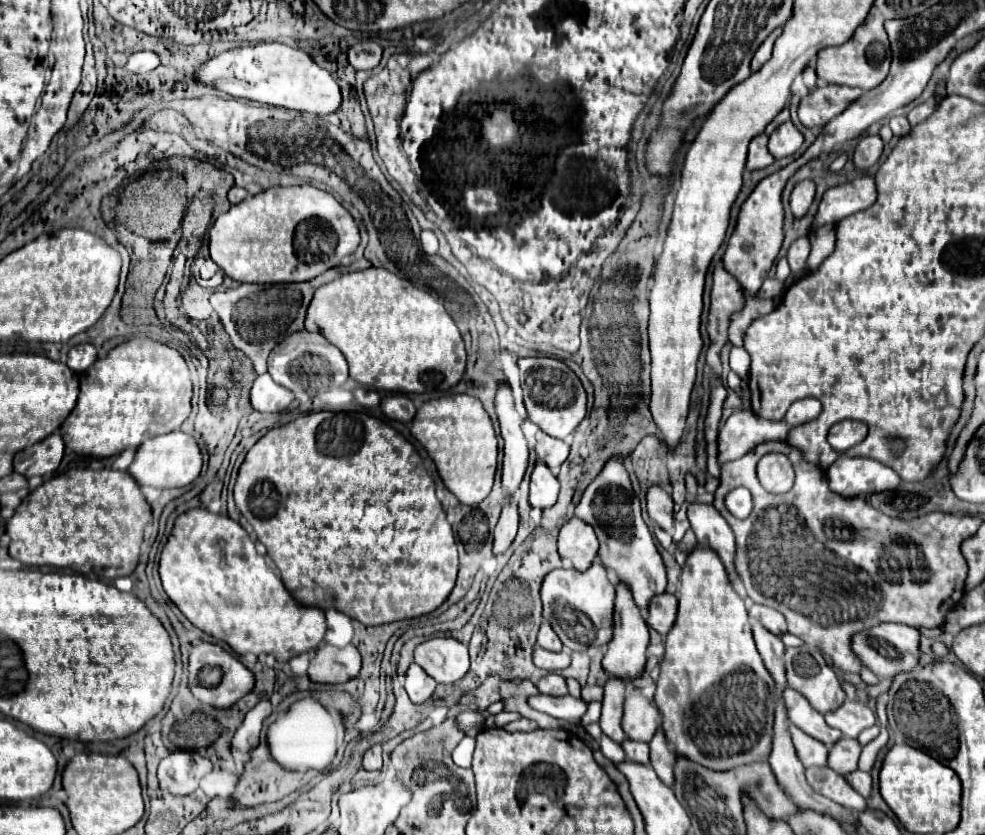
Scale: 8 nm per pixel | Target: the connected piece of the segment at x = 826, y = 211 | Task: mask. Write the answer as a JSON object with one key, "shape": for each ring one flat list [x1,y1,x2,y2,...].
{"shape":[[859,176,851,182,835,186,825,192,813,228,821,224,835,224,855,212,869,208,877,198,875,180,871,176]]}

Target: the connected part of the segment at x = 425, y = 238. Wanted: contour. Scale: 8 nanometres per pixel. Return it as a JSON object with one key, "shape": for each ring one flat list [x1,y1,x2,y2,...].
{"shape":[[423,230,421,232,421,246,425,254,437,254,437,236,431,230]]}

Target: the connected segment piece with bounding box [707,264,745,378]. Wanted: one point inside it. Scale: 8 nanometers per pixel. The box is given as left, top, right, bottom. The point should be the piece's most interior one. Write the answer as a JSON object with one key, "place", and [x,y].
{"place":[726,297]}

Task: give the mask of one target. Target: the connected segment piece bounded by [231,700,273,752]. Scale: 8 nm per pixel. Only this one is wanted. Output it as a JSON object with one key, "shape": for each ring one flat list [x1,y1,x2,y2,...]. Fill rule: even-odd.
{"shape":[[261,700,247,712,241,726,237,729,231,741,231,748,238,748,249,752,257,742,259,742,259,732,263,726,263,720,271,714,271,702]]}

